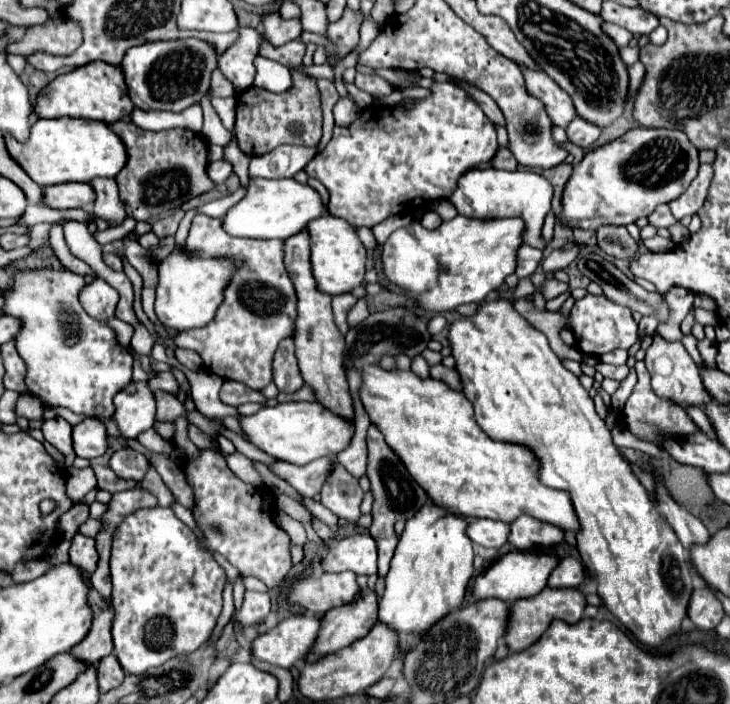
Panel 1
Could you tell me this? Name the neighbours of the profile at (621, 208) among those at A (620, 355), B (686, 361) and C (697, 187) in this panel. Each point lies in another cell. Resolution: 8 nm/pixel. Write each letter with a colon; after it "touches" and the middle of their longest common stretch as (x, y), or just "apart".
A: apart
B: apart
C: touches (688, 186)

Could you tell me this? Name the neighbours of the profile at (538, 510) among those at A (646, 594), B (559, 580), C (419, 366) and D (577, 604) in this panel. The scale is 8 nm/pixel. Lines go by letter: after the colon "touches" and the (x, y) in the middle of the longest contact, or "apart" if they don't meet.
A: touches (530, 451)
B: apart
C: touches (418, 375)
D: apart

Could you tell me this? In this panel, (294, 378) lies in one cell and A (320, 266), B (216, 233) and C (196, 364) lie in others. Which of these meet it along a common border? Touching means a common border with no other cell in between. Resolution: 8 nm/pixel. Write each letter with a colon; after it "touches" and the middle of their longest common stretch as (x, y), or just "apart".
A: apart
B: touches (274, 354)
C: apart

